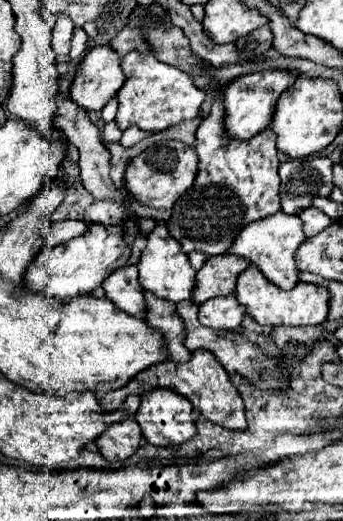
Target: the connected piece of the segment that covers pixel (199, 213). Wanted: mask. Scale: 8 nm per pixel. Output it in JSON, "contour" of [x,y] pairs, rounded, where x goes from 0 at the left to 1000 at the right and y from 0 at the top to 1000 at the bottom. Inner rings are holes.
{"contour":[[[621,169],[603,177],[621,180],[621,203],[609,223],[574,246],[569,292],[580,303],[580,330],[563,361],[551,361],[551,369],[504,395],[504,411],[487,422],[487,441],[528,468],[539,488],[574,480],[603,491],[627,491],[662,488],[691,449],[720,430],[813,407],[813,292],[802,280],[802,261],[784,246],[755,257],[755,269],[662,269],[650,261],[656,207],[644,173]]]}

